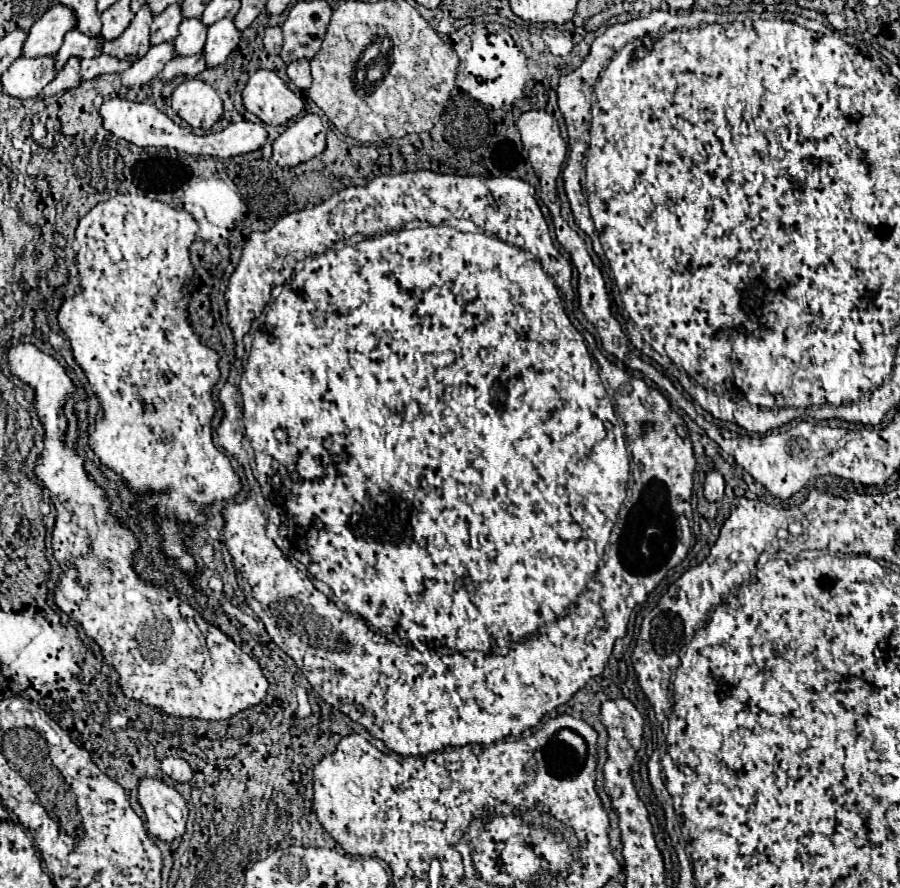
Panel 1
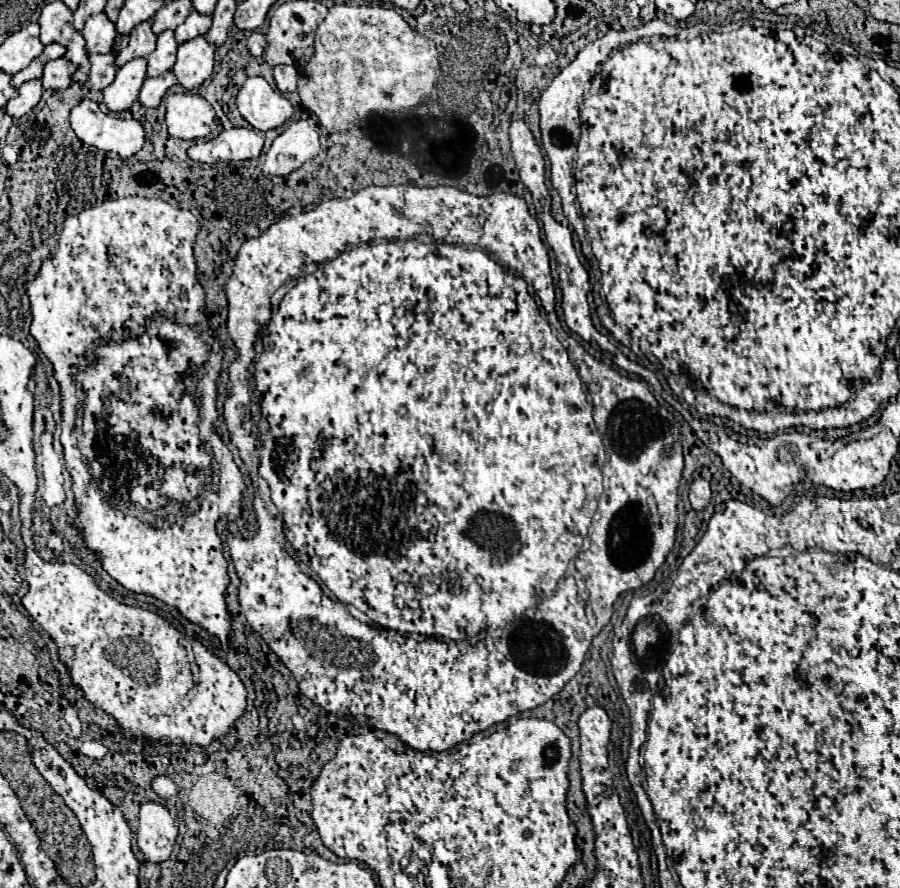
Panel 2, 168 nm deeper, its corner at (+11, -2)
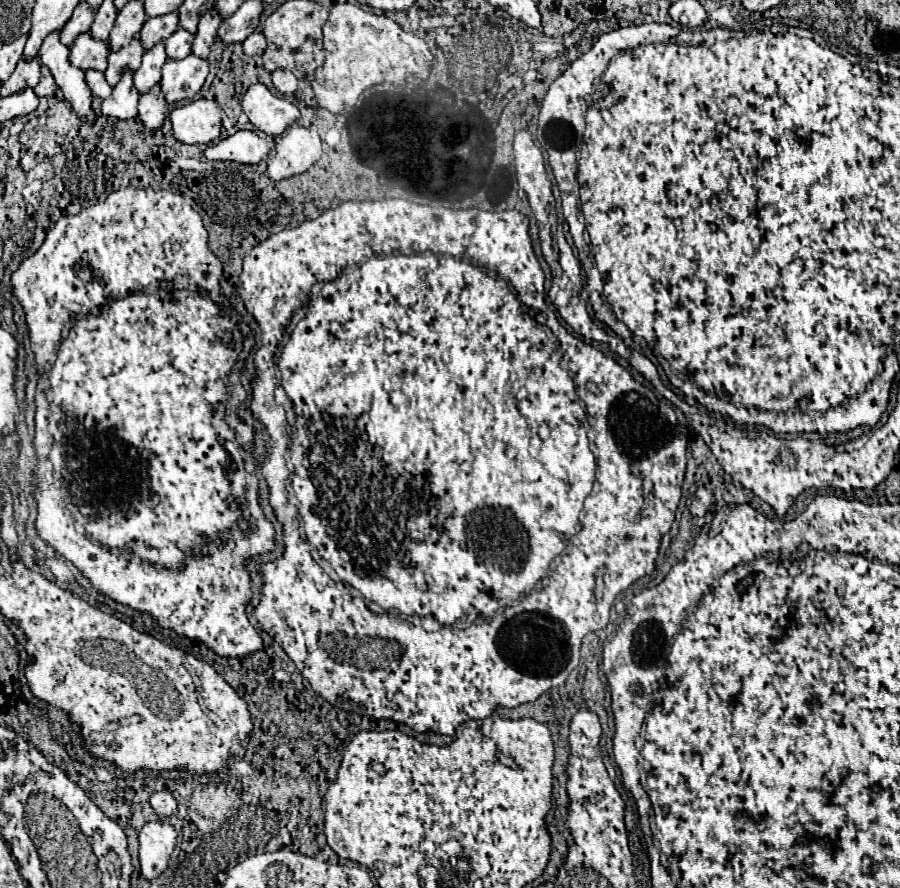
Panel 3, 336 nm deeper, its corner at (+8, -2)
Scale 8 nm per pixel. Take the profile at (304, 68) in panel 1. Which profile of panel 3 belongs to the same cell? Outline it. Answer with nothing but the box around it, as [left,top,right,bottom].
[272,69,298,95]

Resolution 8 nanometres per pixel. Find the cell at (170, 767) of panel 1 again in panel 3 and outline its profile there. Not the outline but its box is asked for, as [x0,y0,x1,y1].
[150,791,176,819]

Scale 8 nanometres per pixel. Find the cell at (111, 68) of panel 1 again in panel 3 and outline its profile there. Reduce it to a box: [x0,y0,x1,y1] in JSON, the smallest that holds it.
[34,69,56,97]

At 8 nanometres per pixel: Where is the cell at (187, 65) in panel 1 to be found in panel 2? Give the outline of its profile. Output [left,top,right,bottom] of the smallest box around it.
[139,71,177,107]

